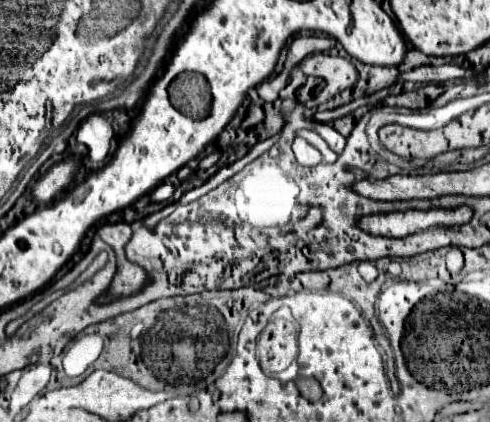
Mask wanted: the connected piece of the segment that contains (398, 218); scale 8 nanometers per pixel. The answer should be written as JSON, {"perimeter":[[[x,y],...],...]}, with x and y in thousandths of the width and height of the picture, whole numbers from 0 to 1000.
{"perimeter":[[[882,495],[882,500],[804,500],[792,509],[759,509],[739,519],[739,543],[759,547],[759,557],[829,562],[894,533],[943,533],[959,524],[959,495]]]}

